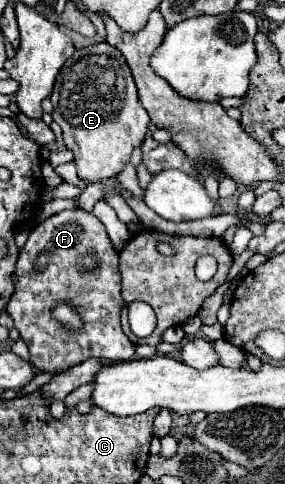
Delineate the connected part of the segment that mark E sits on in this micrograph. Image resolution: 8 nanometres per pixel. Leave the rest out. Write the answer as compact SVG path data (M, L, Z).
M106 41L74 51L56 77L50 101L54 105L52 117L64 133L64 145L74 153L78 177L88 183L122 173L132 151L148 135L150 117L138 101L130 67L122 53Z

